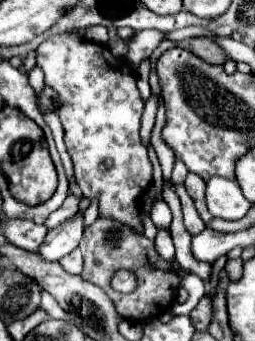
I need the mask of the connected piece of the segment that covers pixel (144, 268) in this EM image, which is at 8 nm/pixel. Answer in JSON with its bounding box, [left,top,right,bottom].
[79,217,189,321]

